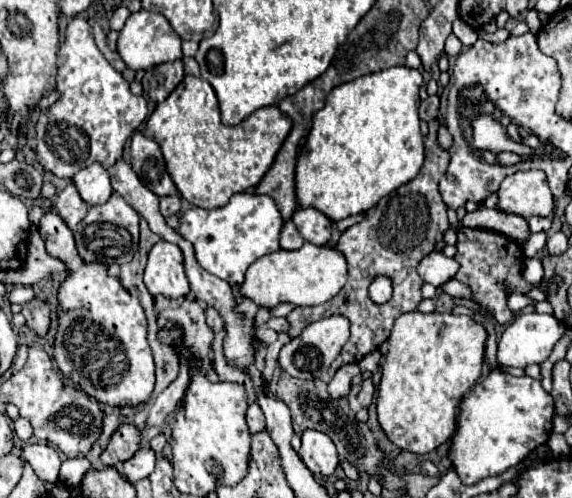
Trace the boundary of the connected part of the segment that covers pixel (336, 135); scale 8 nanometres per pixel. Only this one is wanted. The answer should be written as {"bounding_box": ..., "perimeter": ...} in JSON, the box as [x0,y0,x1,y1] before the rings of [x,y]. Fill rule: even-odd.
{"bounding_box":[297,66,423,222],"perimeter":[[[393,66],[333,88],[325,106],[313,116],[313,128],[297,160],[297,202],[303,208],[319,208],[327,218],[339,222],[347,216],[369,210],[379,202],[379,198],[387,196],[387,192],[393,192],[407,180],[413,180],[423,164],[423,134],[419,130],[421,84],[423,76],[419,70],[409,66]]]}

